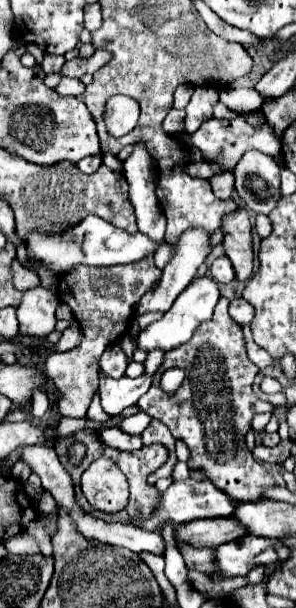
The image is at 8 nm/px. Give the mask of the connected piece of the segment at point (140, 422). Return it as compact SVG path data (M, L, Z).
M137 412L133 416L123 418L120 429L127 434L141 434L149 424L149 416L145 412Z

